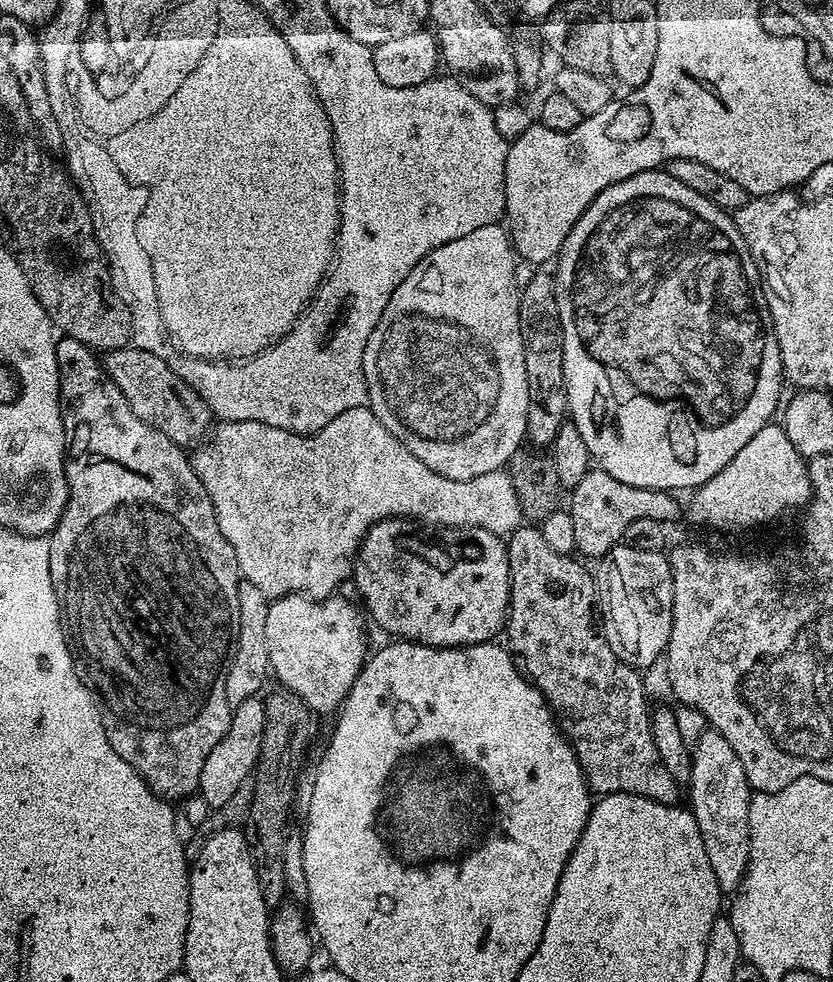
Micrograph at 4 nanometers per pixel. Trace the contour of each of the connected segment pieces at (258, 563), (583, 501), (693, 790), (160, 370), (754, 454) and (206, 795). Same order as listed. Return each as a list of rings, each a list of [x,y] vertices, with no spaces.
[[[367,406],[346,410],[346,414],[338,414],[338,418],[334,418],[329,424],[322,426],[322,430],[312,433],[311,436],[303,436],[290,430],[278,430],[278,426],[266,426],[262,422],[225,420],[217,423],[211,429],[210,435],[191,453],[190,459],[202,486],[206,486],[206,490],[210,494],[210,502],[214,502],[216,521],[226,542],[230,542],[230,546],[234,546],[234,558],[238,558],[241,577],[247,583],[258,586],[258,590],[262,590],[262,594],[266,594],[270,598],[299,594],[308,596],[312,600],[328,599],[339,589],[340,583],[353,575],[356,551],[360,549],[364,535],[383,520],[407,518],[413,522],[423,522],[428,526],[439,526],[444,530],[481,528],[490,530],[495,536],[501,538],[515,532],[522,524],[518,494],[514,494],[512,478],[507,471],[478,474],[478,478],[469,480],[446,478],[442,474],[430,470],[430,466],[426,466],[426,462],[414,458],[414,454],[410,454],[410,450],[406,450],[406,446],[402,446],[402,442],[398,442],[398,438],[394,438],[394,434],[390,434],[390,430],[386,430],[386,426],[382,426],[382,422],[378,422],[378,418]]]
[[[590,470],[578,482],[576,488],[571,489],[572,505],[570,511],[574,518],[574,542],[576,543],[576,552],[581,557],[601,556],[607,557],[612,549],[617,547],[623,541],[626,534],[626,526],[630,522],[638,522],[638,518],[658,518],[659,520],[676,520],[676,500],[671,491],[658,488],[639,488],[638,486],[626,486],[626,482],[618,482],[618,478],[610,478],[610,474],[599,470]]]
[[[707,730],[691,745],[692,773],[686,787],[686,800],[690,810],[698,822],[698,830],[702,834],[702,846],[706,846],[706,855],[710,858],[710,866],[714,869],[714,878],[718,878],[721,893],[732,894],[739,889],[748,869],[750,854],[750,802],[754,789],[748,784],[746,770],[742,770],[742,762],[738,762],[738,754],[734,754],[734,746],[722,738],[714,730]]]
[[[131,346],[127,348],[110,348],[103,353],[102,363],[108,379],[122,390],[122,398],[130,402],[132,412],[142,418],[154,430],[162,430],[166,438],[170,438],[175,444],[181,446],[196,446],[209,435],[210,429],[214,424],[214,417],[210,406],[206,406],[204,399],[190,386],[186,386],[158,358],[158,354],[150,354],[147,350],[138,350]]]
[[[770,422],[714,478],[710,478],[691,493],[692,520],[696,524],[712,523],[716,528],[752,528],[755,524],[764,524],[767,520],[776,520],[783,512],[803,509],[812,499],[812,483],[808,473],[805,457],[794,450],[794,442],[786,438],[783,427],[779,423]]]
[[[252,697],[235,705],[231,718],[230,730],[223,736],[222,742],[210,750],[210,758],[206,758],[206,766],[202,766],[202,778],[198,795],[208,803],[209,809],[220,810],[235,798],[240,787],[249,783],[255,773],[256,764],[260,760],[262,750],[262,734],[265,733],[265,706],[261,697]]]

